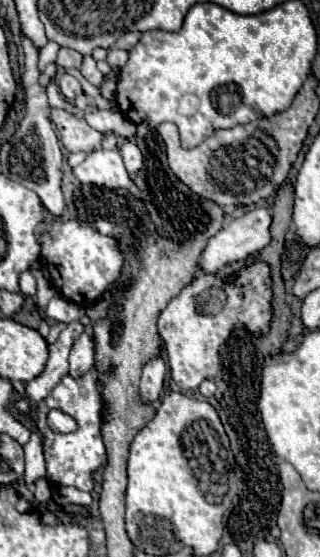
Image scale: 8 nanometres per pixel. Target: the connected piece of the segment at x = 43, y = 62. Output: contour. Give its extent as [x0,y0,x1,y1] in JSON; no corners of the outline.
[39,42,59,70]

